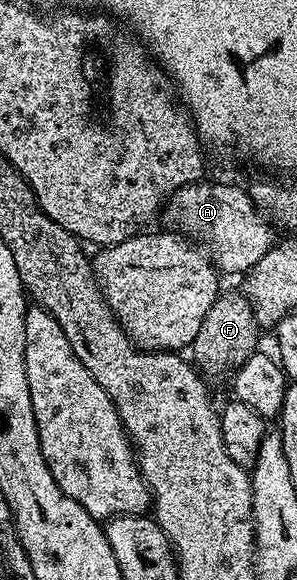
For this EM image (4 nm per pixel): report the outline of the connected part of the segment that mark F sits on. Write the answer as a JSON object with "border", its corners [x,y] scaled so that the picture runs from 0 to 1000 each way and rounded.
{"border":[[[751,500],[714,533],[700,533],[700,547],[687,547],[687,560],[673,560],[646,593],[646,619],[670,641],[694,650],[747,647],[835,622],[872,603],[869,564],[872,552],[855,548],[855,531],[825,507]]]}

